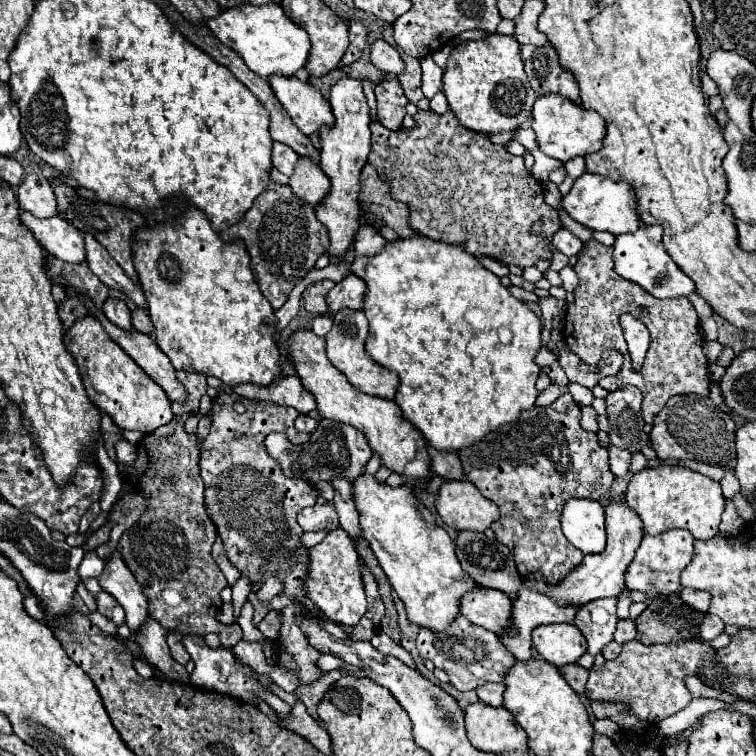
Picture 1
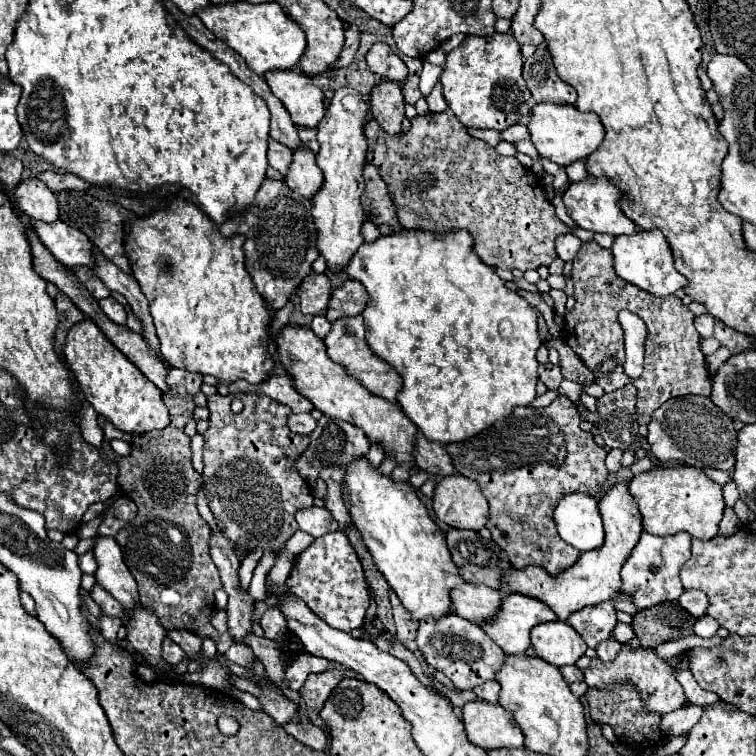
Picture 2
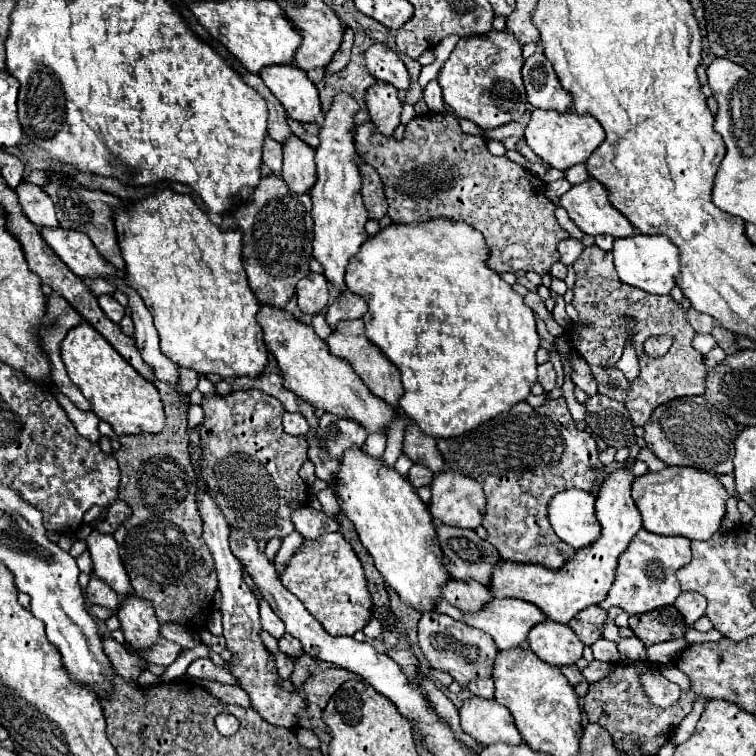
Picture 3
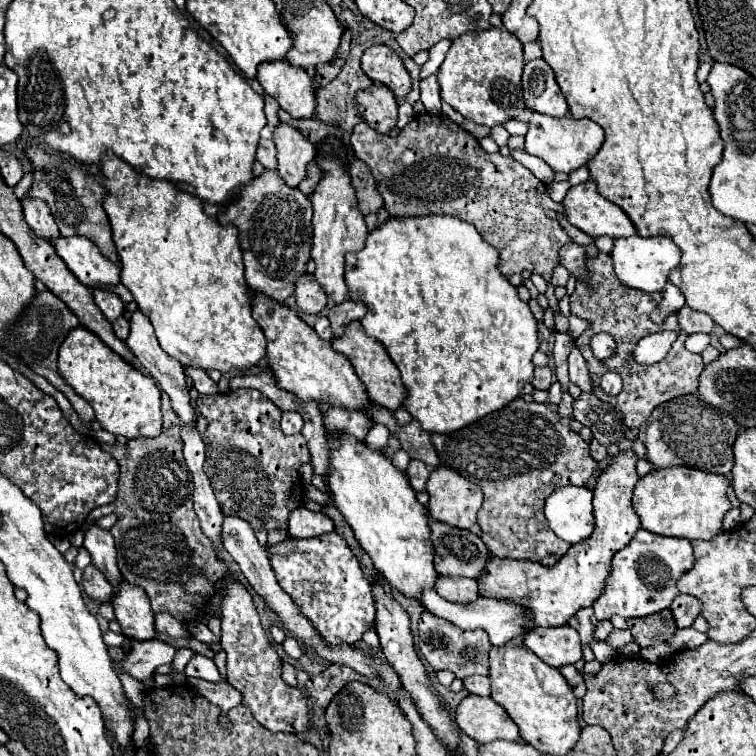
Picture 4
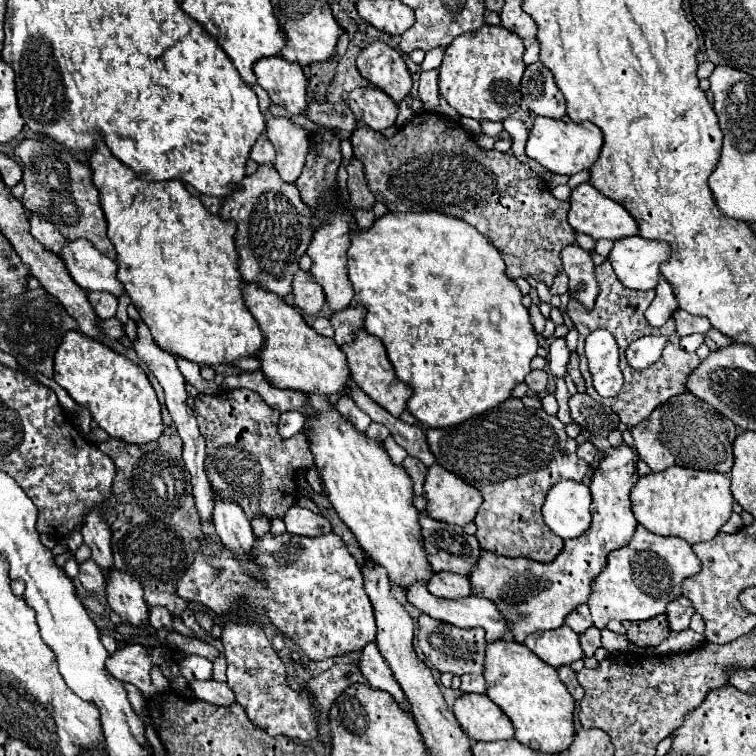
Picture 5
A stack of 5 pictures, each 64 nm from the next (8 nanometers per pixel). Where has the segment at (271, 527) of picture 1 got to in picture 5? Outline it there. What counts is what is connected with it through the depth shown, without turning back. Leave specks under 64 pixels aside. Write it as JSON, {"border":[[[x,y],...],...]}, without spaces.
{"border":[[[222,390],[218,394],[198,394],[194,404],[198,428],[206,440],[206,474],[218,496],[240,504],[248,520],[284,518],[284,512],[298,500],[294,474],[298,468],[314,466],[308,438],[296,434],[282,438],[276,422],[280,412],[268,408],[252,390]]]}

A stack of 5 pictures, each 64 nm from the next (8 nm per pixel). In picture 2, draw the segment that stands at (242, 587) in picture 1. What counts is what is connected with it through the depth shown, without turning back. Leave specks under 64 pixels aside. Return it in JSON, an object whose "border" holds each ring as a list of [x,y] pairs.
{"border":[[[258,546],[241,563],[239,573],[240,585],[243,591],[247,591],[251,582],[253,572],[258,561],[263,556],[263,550]]]}

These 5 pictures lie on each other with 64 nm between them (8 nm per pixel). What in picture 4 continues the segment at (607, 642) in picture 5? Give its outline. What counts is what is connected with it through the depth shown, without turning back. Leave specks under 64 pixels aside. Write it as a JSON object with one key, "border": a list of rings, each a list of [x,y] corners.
{"border":[[[628,628],[626,630],[614,630],[608,638],[606,638],[606,642],[610,644],[610,646],[614,646],[616,650],[620,650],[624,644],[628,644],[632,640],[632,634],[628,632]]]}

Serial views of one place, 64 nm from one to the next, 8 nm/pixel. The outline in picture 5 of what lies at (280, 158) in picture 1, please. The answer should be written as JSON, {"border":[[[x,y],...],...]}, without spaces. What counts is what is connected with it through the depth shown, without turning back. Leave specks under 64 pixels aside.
{"border":[[[258,138],[256,144],[252,146],[252,152],[250,152],[250,158],[258,164],[274,164],[274,158],[276,158],[276,152],[272,148],[272,142],[266,140],[266,138]]]}

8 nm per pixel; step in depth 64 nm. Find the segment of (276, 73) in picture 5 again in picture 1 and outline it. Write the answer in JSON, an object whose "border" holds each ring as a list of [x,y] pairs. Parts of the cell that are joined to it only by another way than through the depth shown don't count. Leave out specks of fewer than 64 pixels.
{"border":[[[272,76],[268,82],[302,134],[312,136],[318,134],[324,126],[332,128],[334,114],[330,110],[330,104],[312,84],[302,82],[296,76]]]}

